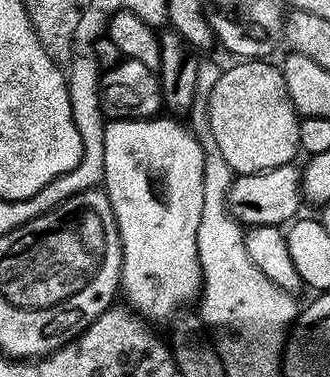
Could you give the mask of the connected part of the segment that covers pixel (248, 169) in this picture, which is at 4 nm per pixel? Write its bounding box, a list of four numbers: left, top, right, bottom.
[209,58,299,174]

